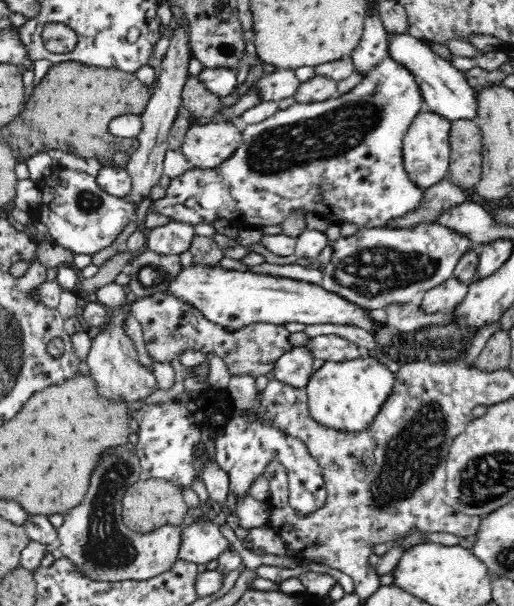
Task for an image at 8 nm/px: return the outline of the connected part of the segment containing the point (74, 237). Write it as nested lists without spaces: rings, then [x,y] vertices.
[[[64,167],[35,183],[41,196],[37,220],[44,224],[54,244],[74,255],[88,256],[108,248],[136,214],[136,206],[124,198],[116,198],[104,192],[96,178],[84,171]]]

